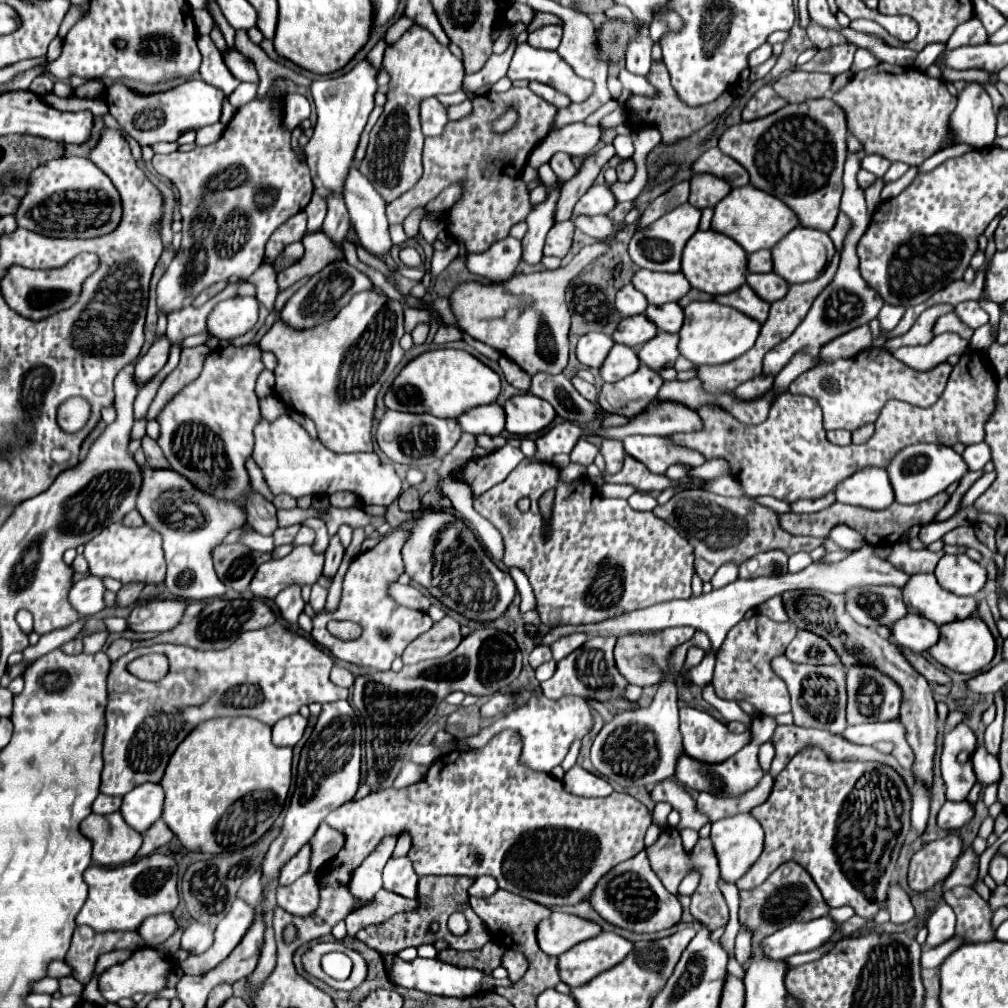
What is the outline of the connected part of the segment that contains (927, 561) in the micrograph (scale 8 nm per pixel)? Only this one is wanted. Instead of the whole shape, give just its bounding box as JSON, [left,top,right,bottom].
[888,541,944,575]

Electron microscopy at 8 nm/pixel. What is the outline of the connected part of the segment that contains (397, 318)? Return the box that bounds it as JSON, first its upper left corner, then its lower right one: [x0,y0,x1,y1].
[260,291,404,453]

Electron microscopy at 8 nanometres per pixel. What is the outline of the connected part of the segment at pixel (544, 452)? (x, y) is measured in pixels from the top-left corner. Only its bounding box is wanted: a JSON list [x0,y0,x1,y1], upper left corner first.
[532,421,582,463]

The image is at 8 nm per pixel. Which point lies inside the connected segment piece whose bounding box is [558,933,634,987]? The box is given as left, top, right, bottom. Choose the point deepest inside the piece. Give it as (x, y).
(584, 961)

